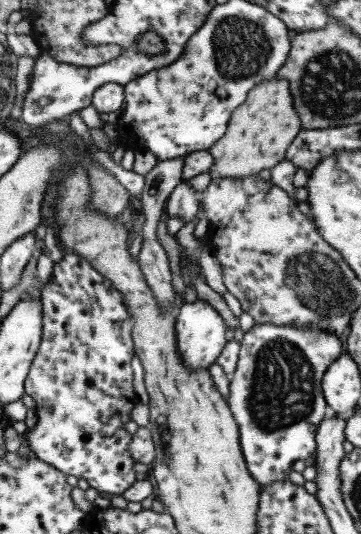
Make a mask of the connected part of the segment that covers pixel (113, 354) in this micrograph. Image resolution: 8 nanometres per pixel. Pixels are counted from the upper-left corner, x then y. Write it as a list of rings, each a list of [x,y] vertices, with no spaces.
[[[64,251],[62,257],[63,259],[61,259],[61,261],[54,263],[49,280],[40,287],[39,302],[41,302],[42,337],[24,381],[24,393],[32,397],[33,401],[35,401],[33,408],[36,413],[36,422],[31,429],[27,429],[21,434],[21,441],[27,441],[29,451],[33,452],[35,458],[53,466],[65,476],[71,475],[75,478],[83,479],[88,483],[88,487],[96,489],[98,492],[103,491],[111,494],[122,494],[125,489],[129,488],[129,486],[136,481],[133,470],[134,461],[133,458],[131,458],[131,454],[129,454],[129,450],[127,450],[131,436],[125,431],[125,423],[131,421],[131,409],[139,403],[139,399],[131,386],[132,372],[129,366],[134,353],[132,340],[130,339],[131,317],[129,317],[127,307],[125,303],[123,303],[123,295],[121,295],[117,289],[111,287],[111,281],[105,280],[99,273],[96,273],[92,267],[89,266],[89,263],[78,255]]]

